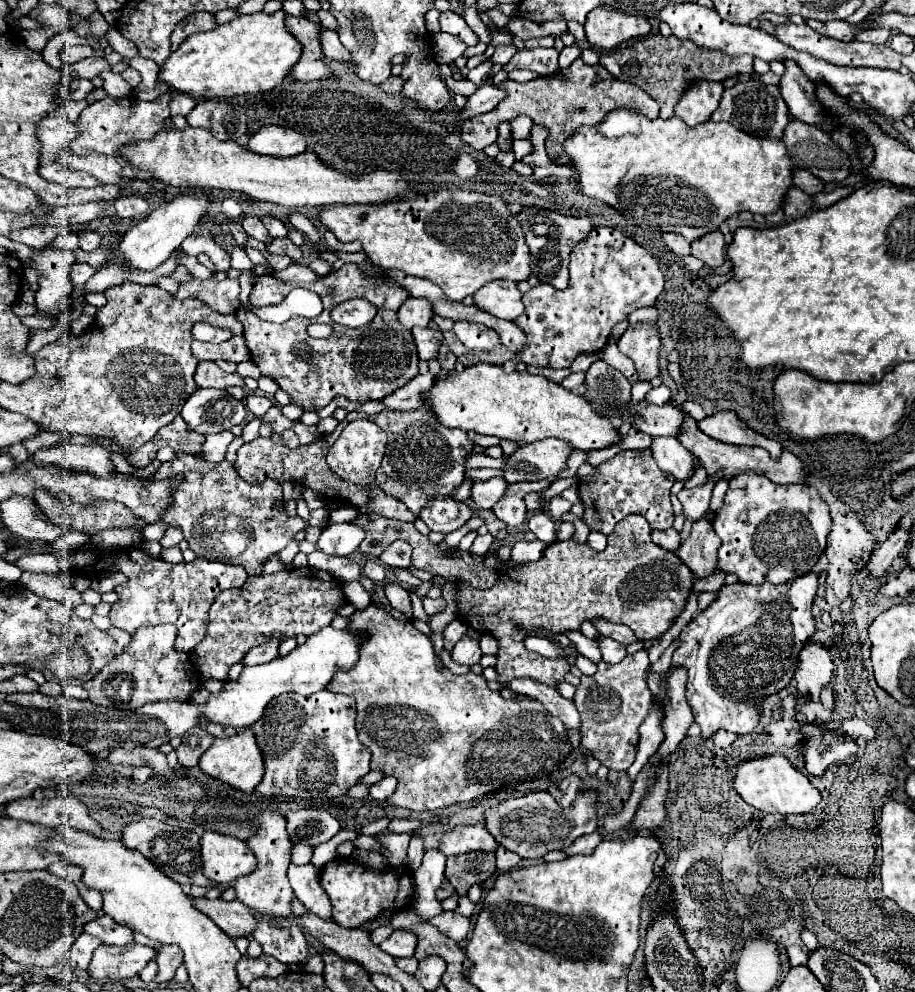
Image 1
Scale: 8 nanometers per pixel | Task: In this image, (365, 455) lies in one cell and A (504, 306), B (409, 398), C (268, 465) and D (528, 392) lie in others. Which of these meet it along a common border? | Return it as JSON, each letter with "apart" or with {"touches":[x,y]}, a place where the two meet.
{"A":"apart","B":"apart","C":{"touches":[335,473]},"D":"apart"}

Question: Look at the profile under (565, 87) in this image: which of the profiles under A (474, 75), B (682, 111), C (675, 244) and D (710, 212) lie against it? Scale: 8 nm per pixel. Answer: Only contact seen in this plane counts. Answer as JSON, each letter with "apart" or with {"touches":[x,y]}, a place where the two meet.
{"A":"apart","B":"apart","C":"apart","D":{"touches":[598,123]}}

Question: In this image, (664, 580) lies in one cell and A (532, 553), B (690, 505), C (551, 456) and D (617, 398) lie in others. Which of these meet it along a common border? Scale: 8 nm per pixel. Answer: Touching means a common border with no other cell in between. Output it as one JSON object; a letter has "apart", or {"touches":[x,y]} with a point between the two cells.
{"A":{"touches":[538,558]},"B":"apart","C":"apart","D":"apart"}

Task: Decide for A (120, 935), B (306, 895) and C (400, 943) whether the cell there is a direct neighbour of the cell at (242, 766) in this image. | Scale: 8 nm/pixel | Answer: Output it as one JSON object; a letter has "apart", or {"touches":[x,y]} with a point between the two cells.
{"A":"apart","B":"apart","C":"apart"}

